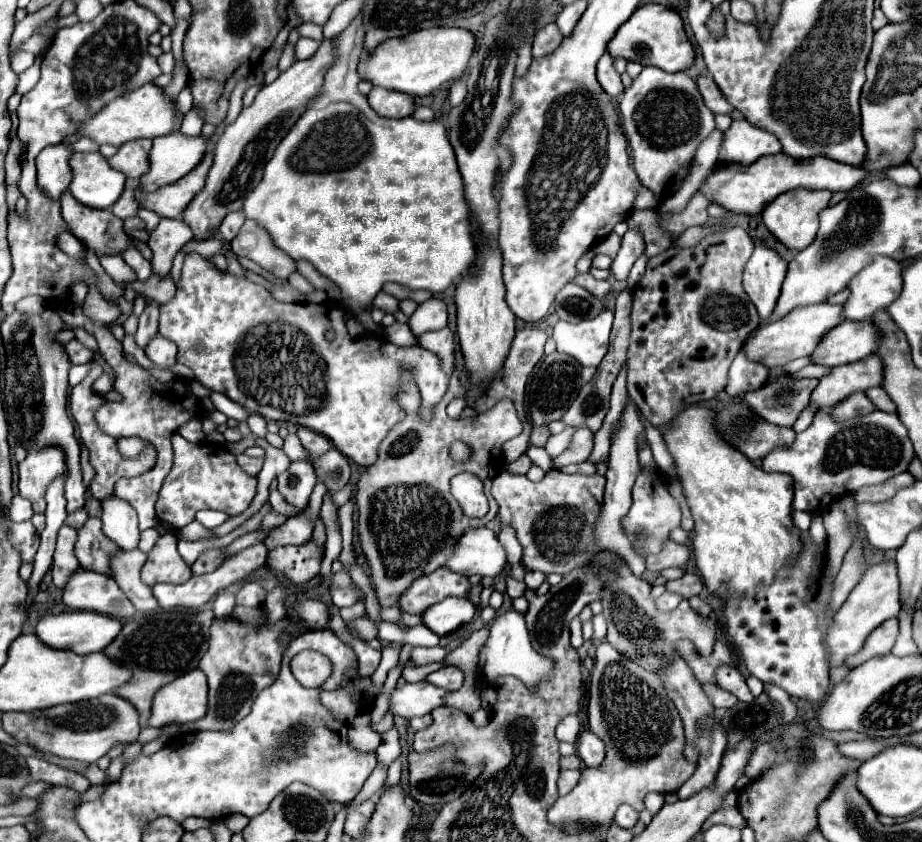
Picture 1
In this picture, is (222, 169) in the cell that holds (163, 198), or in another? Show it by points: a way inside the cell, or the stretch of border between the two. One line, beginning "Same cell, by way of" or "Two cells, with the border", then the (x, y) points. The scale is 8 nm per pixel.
Two cells, with the border (181, 218), (182, 213), (188, 208), (192, 199), (200, 194), (200, 191), (202, 191), (206, 184), (206, 179), (214, 160), (212, 144)

